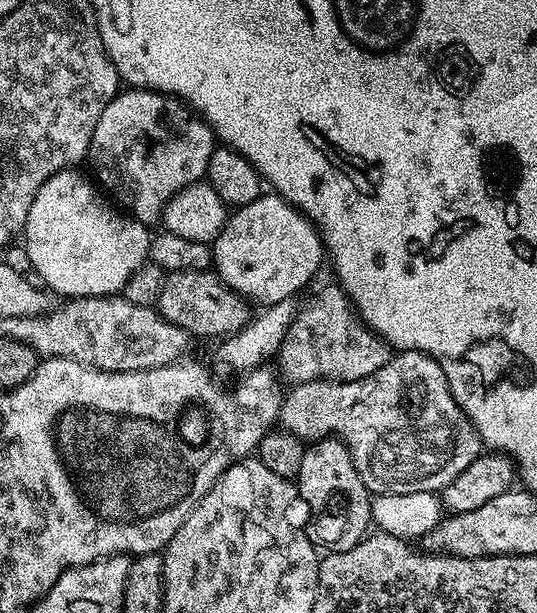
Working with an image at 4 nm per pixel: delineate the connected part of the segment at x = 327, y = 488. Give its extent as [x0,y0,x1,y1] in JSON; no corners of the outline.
[294,437,373,553]

